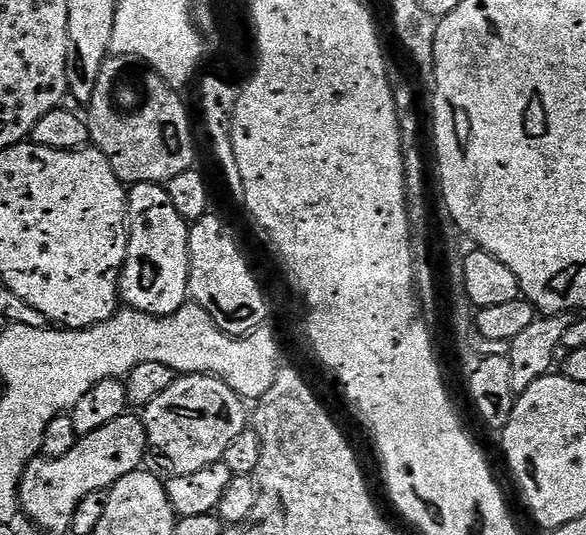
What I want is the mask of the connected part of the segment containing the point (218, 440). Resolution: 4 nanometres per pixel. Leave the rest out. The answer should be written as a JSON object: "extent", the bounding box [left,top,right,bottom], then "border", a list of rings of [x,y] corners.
{"extent":[143,375,247,477],"border":[[[181,375],[174,378],[173,383],[167,385],[167,389],[159,393],[159,397],[155,397],[155,401],[144,407],[143,422],[149,442],[147,459],[150,464],[154,463],[152,466],[158,472],[166,471],[166,476],[169,477],[199,473],[199,469],[207,469],[207,465],[222,462],[227,447],[235,441],[237,435],[247,429],[247,403],[214,375]]]}

